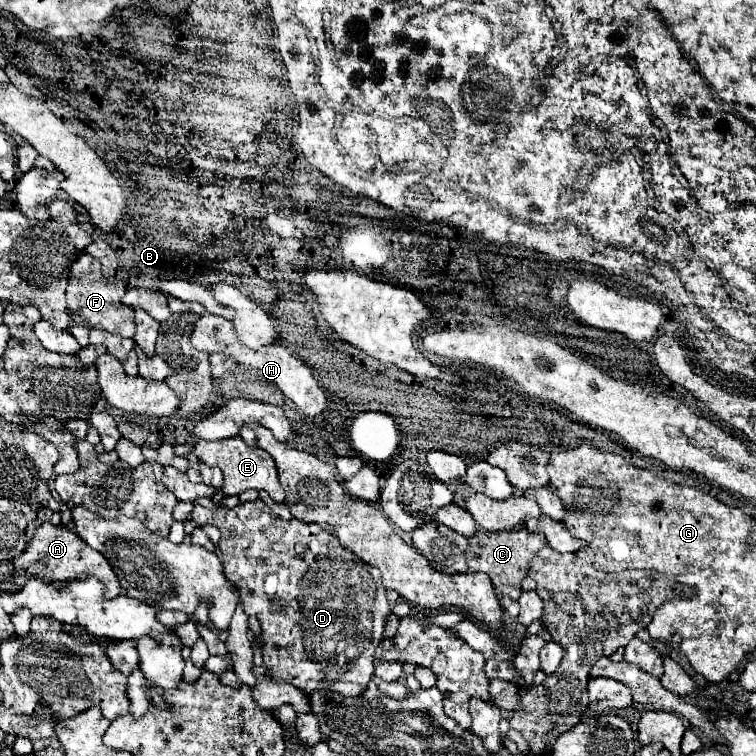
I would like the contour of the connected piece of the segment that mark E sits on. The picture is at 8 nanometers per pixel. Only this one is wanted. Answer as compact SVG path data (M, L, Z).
M233 437L233 439L219 439L219 441L197 441L193 447L193 453L205 463L205 465L217 465L223 471L223 493L225 495L239 495L247 489L263 489L269 493L269 497L275 503L283 503L285 499L285 491L281 487L279 475L277 475L277 467L273 457L259 449L259 447L249 447L241 437Z

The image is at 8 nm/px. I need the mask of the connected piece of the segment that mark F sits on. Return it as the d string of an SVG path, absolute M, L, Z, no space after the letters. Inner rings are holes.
M81 251L69 269L69 283L65 289L67 311L73 315L73 325L85 325L95 329L105 329L109 333L119 333L123 337L135 335L133 309L121 303L125 285L117 279L105 279L101 273L101 263L89 253Z

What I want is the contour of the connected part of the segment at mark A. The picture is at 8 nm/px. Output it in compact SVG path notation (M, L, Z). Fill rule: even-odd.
M49 521L41 523L35 529L35 535L29 541L27 549L19 557L13 559L13 565L15 565L15 569L23 569L41 581L63 581L63 579L71 579L77 573L85 573L89 577L99 579L105 585L105 597L109 597L109 599L117 597L119 589L121 589L111 565L107 563L107 559L99 551L89 547L77 533L69 531L63 525L55 527Z

